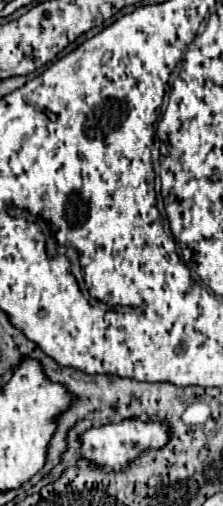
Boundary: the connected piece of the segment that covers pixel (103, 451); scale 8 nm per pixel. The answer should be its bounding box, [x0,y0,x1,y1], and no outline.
[81,420,167,468]

